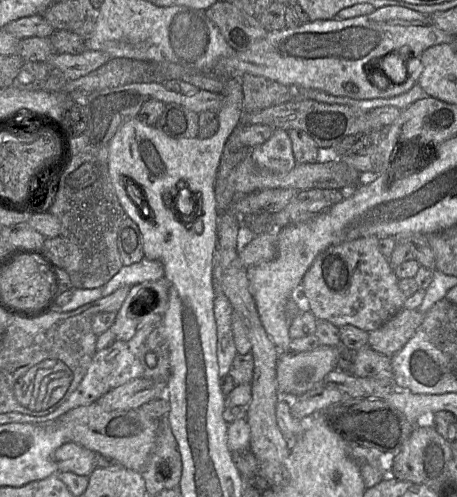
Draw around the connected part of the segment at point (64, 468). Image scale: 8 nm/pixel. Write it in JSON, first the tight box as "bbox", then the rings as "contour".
{"bbox":[54,442,96,476],"contour":[[[66,442],[54,452],[59,472],[89,476],[96,468],[96,453],[74,442]]]}

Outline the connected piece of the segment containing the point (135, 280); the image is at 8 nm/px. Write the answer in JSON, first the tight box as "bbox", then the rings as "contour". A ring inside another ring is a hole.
{"bbox":[102,257,164,297],"contour":[[[144,257],[140,262],[122,266],[121,269],[102,286],[102,297],[108,296],[117,289],[134,286],[146,281],[156,281],[164,277],[164,266],[159,260]]]}

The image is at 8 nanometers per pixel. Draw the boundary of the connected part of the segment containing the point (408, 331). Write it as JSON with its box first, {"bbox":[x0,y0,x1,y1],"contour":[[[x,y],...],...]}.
{"bbox":[368,309,424,357],"contour":[[[401,309],[378,329],[369,332],[368,345],[375,352],[391,357],[415,334],[424,319],[419,310]]]}

